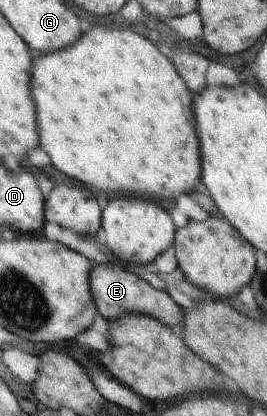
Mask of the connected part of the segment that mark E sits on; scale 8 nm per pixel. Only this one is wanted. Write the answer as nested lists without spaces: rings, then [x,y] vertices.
[[[93,265],[90,271],[90,293],[94,297],[97,313],[107,322],[114,323],[124,315],[146,315],[167,325],[174,333],[180,335],[184,329],[183,309],[164,291],[159,291],[139,276],[119,266]]]

